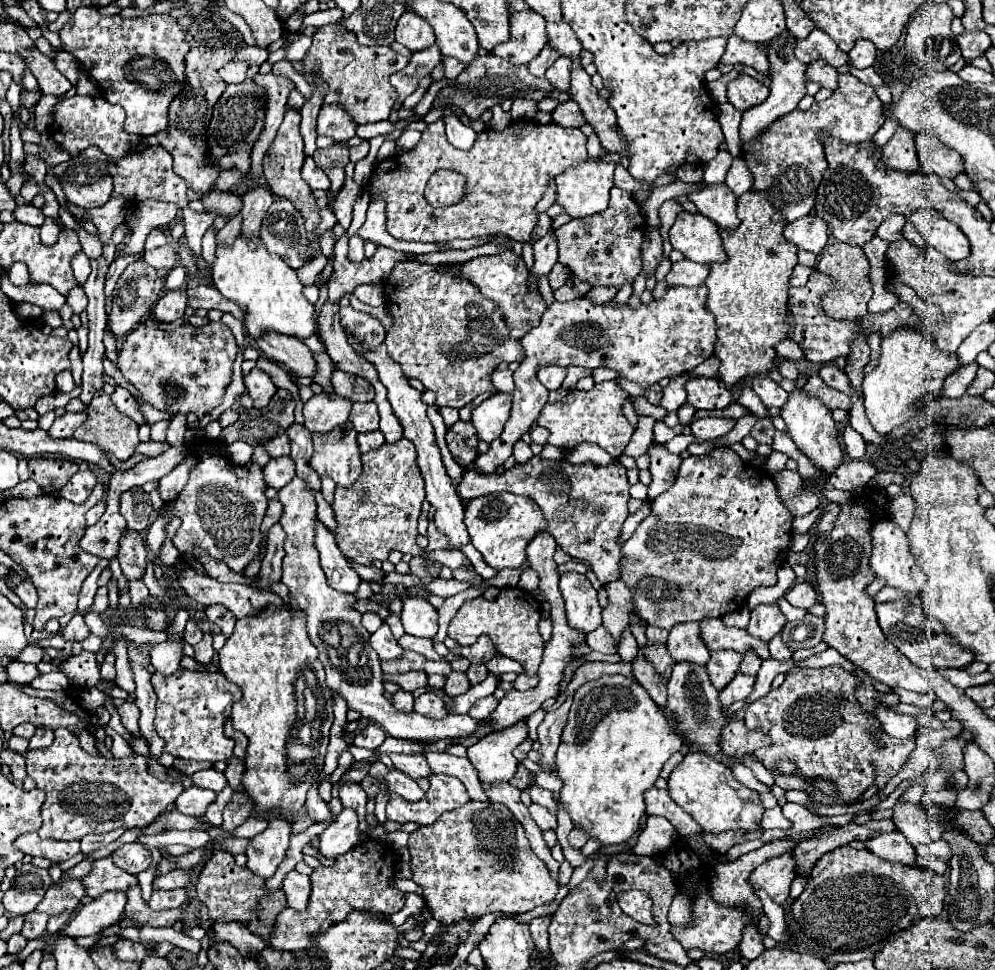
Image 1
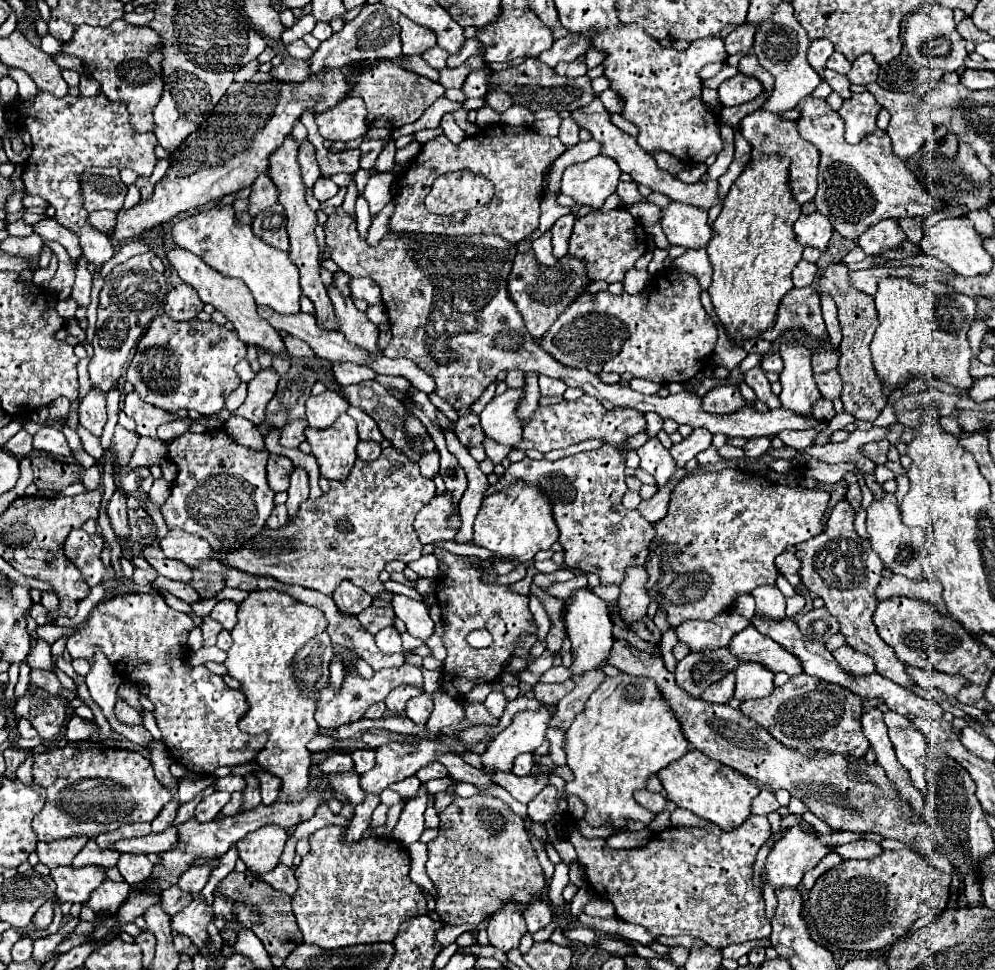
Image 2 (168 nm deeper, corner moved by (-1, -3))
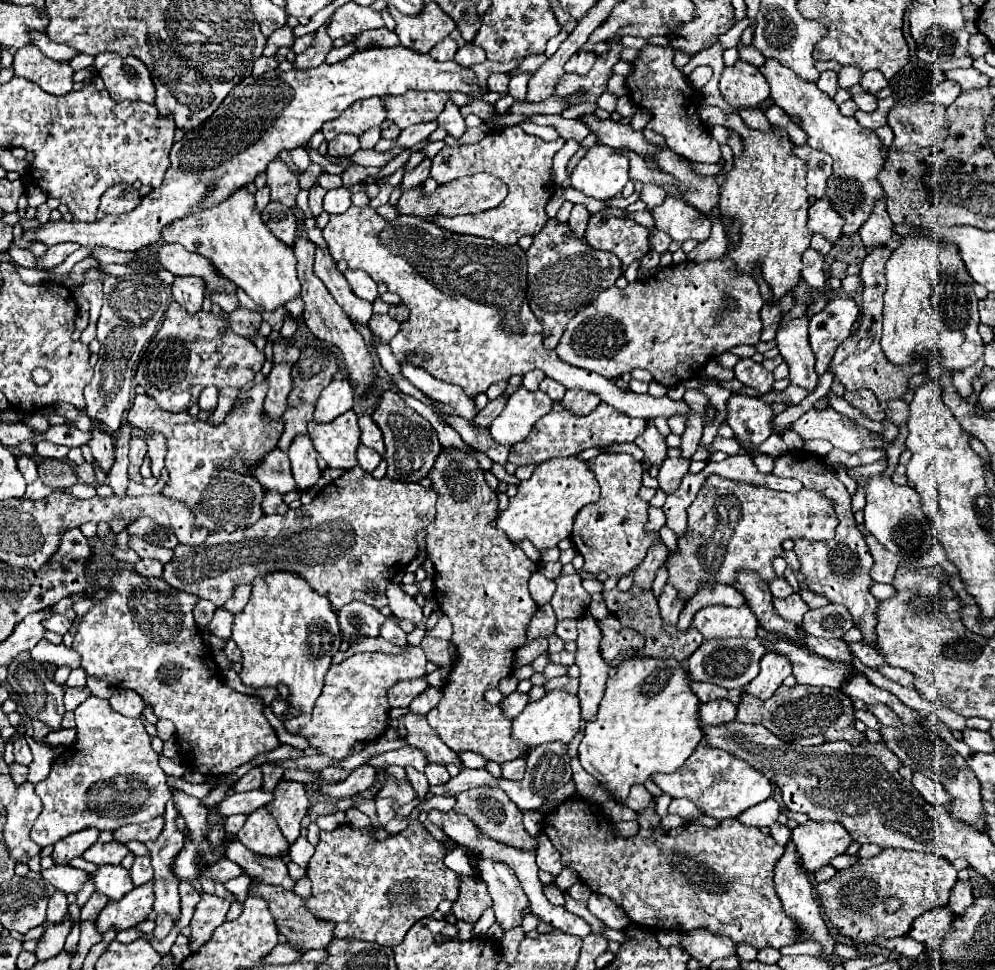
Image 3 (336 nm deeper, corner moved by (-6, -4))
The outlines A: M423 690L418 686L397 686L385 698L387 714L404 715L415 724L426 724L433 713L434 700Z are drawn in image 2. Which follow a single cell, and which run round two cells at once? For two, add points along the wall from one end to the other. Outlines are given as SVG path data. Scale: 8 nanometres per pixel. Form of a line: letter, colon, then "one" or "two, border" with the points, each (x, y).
A: two, border (423, 692), (411, 697), (406, 702), (404, 714)

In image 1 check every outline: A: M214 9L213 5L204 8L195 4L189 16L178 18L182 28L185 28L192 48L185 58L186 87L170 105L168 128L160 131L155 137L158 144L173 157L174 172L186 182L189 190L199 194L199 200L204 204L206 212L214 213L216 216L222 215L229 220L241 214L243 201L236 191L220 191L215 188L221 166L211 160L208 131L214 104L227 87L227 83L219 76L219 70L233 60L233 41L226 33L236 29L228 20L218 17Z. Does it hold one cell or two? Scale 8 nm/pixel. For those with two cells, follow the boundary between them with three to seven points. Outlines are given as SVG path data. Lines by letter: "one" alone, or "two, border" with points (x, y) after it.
A: one

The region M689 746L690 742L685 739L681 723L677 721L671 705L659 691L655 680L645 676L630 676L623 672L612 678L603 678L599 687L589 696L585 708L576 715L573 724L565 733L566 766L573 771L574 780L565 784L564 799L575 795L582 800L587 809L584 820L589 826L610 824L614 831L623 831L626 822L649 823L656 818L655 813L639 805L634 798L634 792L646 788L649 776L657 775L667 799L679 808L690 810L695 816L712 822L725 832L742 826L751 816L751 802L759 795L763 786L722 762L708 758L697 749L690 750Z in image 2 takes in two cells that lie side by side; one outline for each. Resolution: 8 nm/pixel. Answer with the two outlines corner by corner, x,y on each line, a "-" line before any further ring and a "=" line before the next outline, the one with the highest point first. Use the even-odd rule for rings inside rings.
623,672
612,678
603,678
565,733
566,766
573,771
574,780
565,784
564,799
575,795
582,800
587,809
584,820
591,827
610,824
618,832
624,830
626,822
652,822
656,818
655,813
640,806
634,798
634,792
646,788
649,776
657,775
662,768
687,754
689,746
690,742
685,739
681,723
677,721
671,705
659,691
655,680
=
697,749
688,750
687,754
672,762
670,766
658,772
661,785
667,799
679,808
693,812
695,816
703,818
717,825
725,832
735,830
751,816
751,802
756,798
763,786
749,779
748,776
733,770
729,766
708,758

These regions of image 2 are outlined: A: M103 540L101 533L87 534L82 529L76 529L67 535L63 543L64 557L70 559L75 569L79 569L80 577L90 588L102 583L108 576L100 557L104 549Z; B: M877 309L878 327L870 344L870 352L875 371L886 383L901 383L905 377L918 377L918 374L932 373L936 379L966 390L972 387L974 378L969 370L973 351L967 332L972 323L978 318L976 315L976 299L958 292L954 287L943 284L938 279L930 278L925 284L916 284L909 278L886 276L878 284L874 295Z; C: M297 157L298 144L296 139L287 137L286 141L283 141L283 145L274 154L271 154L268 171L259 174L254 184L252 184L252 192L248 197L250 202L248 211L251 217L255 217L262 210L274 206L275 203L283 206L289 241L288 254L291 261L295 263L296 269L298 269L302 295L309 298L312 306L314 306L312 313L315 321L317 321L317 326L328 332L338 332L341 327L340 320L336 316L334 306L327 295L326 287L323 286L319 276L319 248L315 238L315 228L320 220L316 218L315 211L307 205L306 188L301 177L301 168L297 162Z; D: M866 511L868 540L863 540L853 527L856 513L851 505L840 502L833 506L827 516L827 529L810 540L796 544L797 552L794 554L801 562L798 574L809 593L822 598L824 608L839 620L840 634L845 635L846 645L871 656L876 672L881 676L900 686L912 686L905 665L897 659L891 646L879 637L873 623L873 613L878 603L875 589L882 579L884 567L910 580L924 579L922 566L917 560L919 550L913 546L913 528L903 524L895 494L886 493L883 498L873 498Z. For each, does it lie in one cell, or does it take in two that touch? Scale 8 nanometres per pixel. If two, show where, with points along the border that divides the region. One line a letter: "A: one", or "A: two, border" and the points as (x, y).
A: one
B: one
C: two, border (268, 171), (268, 176), (278, 189), (278, 202)
D: two, border (868, 540), (870, 547), (884, 566)

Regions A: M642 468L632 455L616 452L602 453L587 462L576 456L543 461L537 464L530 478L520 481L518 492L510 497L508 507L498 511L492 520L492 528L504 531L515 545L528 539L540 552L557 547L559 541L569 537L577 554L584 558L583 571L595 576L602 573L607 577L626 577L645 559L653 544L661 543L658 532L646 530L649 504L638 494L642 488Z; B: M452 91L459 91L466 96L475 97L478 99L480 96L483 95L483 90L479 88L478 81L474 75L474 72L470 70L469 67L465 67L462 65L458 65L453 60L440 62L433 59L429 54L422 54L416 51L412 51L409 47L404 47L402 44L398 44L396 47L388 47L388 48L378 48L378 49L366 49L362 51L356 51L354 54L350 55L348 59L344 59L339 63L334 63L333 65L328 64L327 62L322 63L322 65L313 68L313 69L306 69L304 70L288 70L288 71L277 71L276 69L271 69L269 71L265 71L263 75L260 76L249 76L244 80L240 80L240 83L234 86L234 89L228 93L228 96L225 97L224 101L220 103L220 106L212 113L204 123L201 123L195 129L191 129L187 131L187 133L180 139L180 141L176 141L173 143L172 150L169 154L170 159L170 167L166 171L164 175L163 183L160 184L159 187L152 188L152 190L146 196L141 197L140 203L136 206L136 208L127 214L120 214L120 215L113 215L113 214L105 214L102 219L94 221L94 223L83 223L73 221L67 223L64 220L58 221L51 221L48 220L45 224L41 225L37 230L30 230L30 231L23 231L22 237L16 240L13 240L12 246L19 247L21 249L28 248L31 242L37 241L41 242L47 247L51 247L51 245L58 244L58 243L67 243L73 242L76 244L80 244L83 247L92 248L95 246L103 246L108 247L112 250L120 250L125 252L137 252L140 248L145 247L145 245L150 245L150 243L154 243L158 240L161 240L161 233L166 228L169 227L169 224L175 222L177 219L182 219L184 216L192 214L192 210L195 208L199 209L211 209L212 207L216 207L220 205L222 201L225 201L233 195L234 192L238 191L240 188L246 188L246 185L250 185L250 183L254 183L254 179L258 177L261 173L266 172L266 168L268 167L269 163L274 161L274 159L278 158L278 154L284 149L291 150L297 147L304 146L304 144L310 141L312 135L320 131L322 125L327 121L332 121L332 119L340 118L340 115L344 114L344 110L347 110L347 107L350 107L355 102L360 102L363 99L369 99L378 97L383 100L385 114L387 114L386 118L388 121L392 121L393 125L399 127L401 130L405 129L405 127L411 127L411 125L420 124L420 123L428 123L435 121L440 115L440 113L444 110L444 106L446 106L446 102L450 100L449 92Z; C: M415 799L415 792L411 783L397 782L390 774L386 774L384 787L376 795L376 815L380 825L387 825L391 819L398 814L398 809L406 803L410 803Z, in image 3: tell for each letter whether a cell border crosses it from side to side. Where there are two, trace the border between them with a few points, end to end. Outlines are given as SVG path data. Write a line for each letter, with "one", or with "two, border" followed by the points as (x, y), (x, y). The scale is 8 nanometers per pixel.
A: two, border (587, 462), (598, 483), (599, 496), (575, 515), (569, 536)
B: two, border (448, 93), (442, 90), (409, 89), (401, 94), (385, 94), (381, 98)
C: two, border (376, 798), (389, 797), (392, 800), (392, 808), (397, 813)

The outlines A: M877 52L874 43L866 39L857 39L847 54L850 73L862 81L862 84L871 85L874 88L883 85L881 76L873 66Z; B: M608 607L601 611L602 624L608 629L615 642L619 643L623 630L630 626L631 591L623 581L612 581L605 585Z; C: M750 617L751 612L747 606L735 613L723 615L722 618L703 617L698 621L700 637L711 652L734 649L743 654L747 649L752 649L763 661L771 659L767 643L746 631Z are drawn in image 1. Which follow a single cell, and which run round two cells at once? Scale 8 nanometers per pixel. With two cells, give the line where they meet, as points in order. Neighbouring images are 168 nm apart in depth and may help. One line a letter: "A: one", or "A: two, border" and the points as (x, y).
A: two, border (849, 61), (858, 68), (872, 66)
B: one
C: two, border (722, 618), (727, 625), (745, 629)

